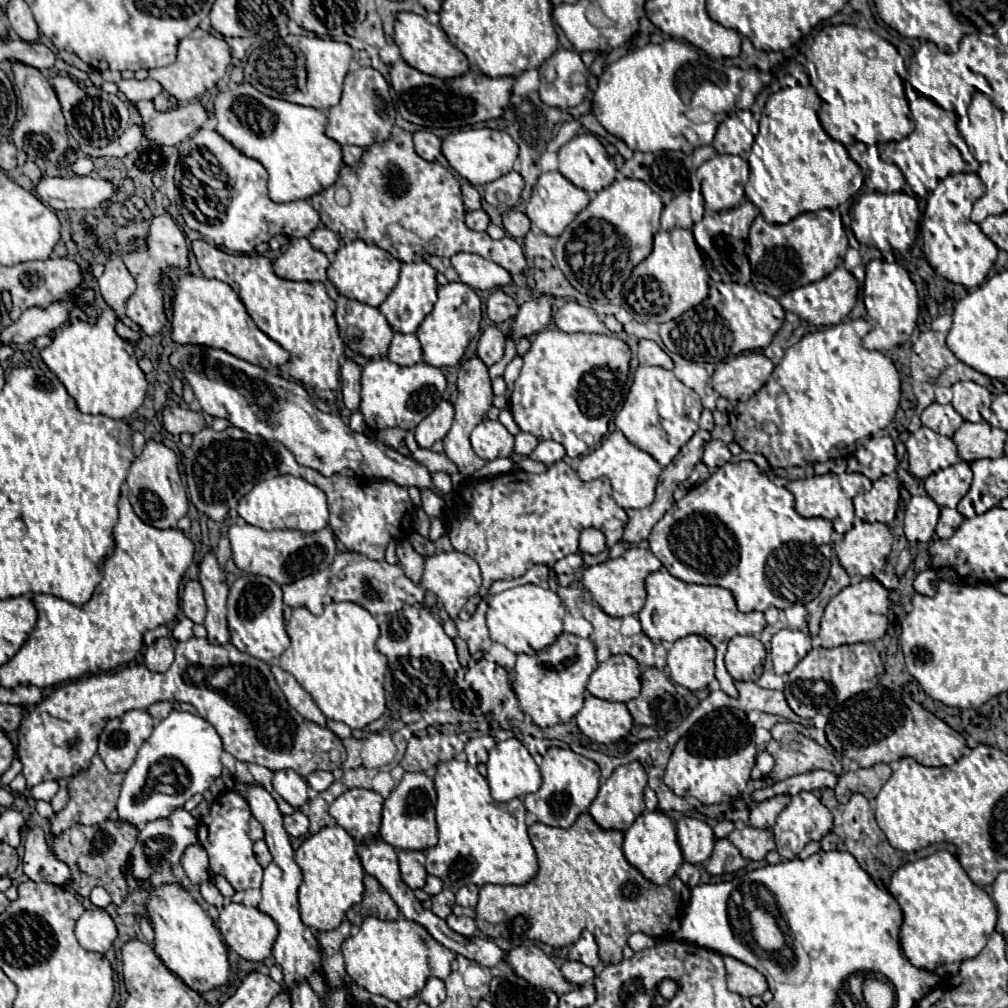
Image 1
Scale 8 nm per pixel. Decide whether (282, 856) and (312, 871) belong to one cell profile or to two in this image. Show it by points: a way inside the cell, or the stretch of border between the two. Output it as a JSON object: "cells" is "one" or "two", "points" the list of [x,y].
{"cells":"two","points":[[295,851],[295,862],[297,862],[303,873],[303,881],[298,889],[300,917],[315,932]]}

